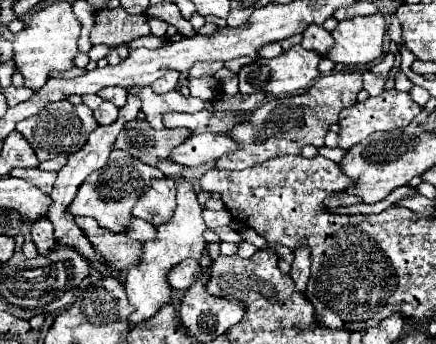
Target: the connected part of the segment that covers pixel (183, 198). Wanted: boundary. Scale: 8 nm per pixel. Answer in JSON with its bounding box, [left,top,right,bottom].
[125,181,207,327]

